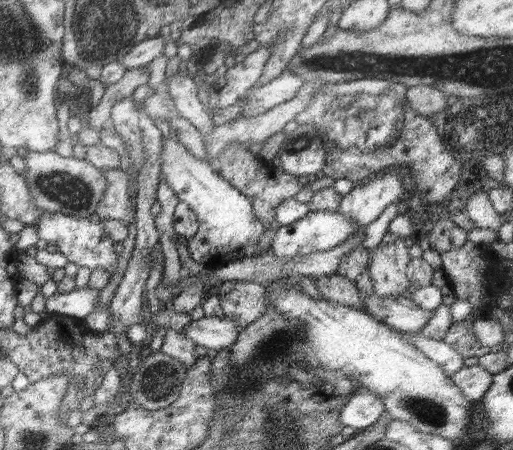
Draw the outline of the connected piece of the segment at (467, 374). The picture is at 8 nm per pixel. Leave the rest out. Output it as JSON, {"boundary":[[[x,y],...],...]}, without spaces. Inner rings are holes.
{"boundary":[[[470,361],[456,374],[449,376],[449,379],[464,392],[467,399],[479,403],[491,387],[493,376],[487,368],[481,367],[476,361]]]}

